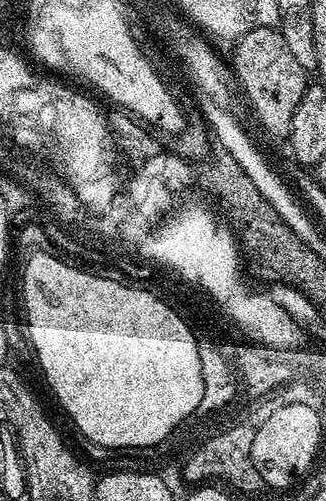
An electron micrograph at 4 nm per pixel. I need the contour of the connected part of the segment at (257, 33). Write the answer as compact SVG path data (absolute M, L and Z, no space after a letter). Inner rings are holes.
M256 28L243 34L236 41L231 59L231 69L236 81L248 88L248 96L253 98L257 112L268 124L267 130L271 136L280 133L288 137L291 130L291 118L299 106L307 87L307 70L299 66L299 62L291 55L287 42L283 42L283 34L277 28Z

